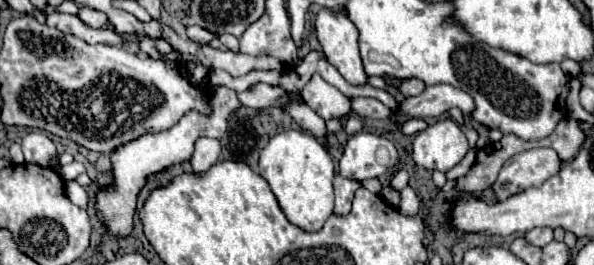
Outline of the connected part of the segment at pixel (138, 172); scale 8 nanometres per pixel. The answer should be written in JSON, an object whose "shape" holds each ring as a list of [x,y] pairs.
{"shape":[[[208,80],[200,84],[200,88],[208,94],[208,100],[212,100],[212,116],[200,116],[198,112],[188,112],[176,126],[172,126],[168,132],[160,134],[148,134],[142,136],[140,140],[134,140],[132,144],[126,144],[124,148],[118,148],[112,154],[112,166],[114,166],[114,186],[110,190],[100,190],[98,192],[98,212],[108,226],[118,236],[128,236],[132,232],[132,218],[136,212],[136,196],[140,188],[146,182],[146,176],[160,172],[162,168],[176,164],[176,162],[186,162],[190,160],[194,152],[194,142],[200,136],[210,136],[210,138],[222,138],[228,126],[228,114],[240,108],[240,102],[236,98],[236,92],[230,88],[212,88]]]}

